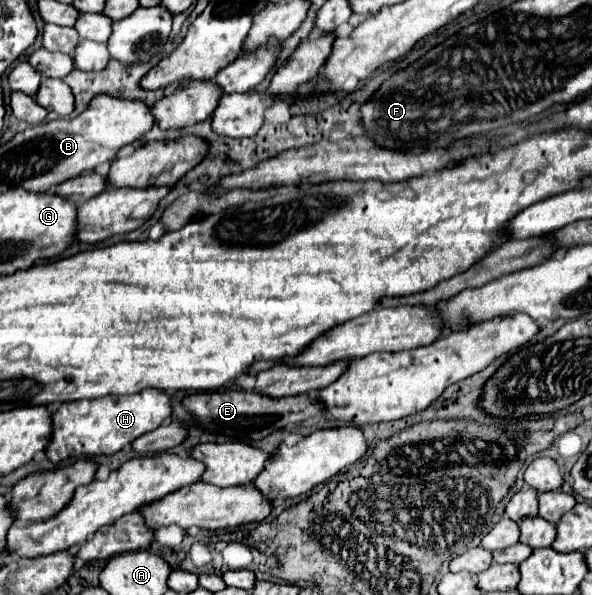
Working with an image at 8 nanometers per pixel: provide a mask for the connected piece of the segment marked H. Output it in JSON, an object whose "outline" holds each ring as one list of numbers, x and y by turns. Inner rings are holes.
{"outline":[[145,388,137,392,137,396,105,396,105,400,75,400,61,404,53,412,53,438,47,456,51,462,59,464,67,458,115,454,169,420,171,404,173,394,159,388]]}

